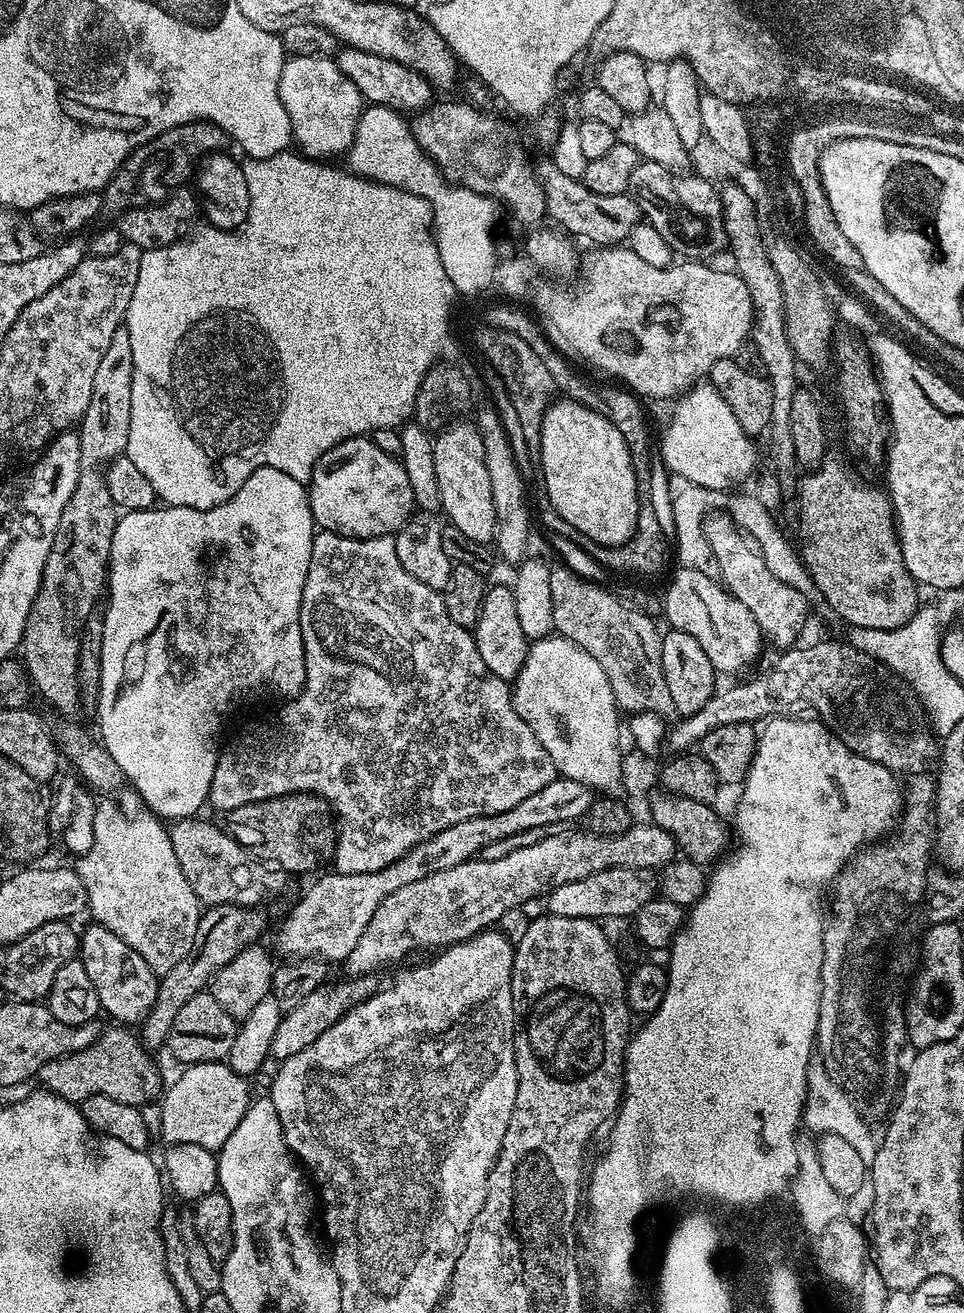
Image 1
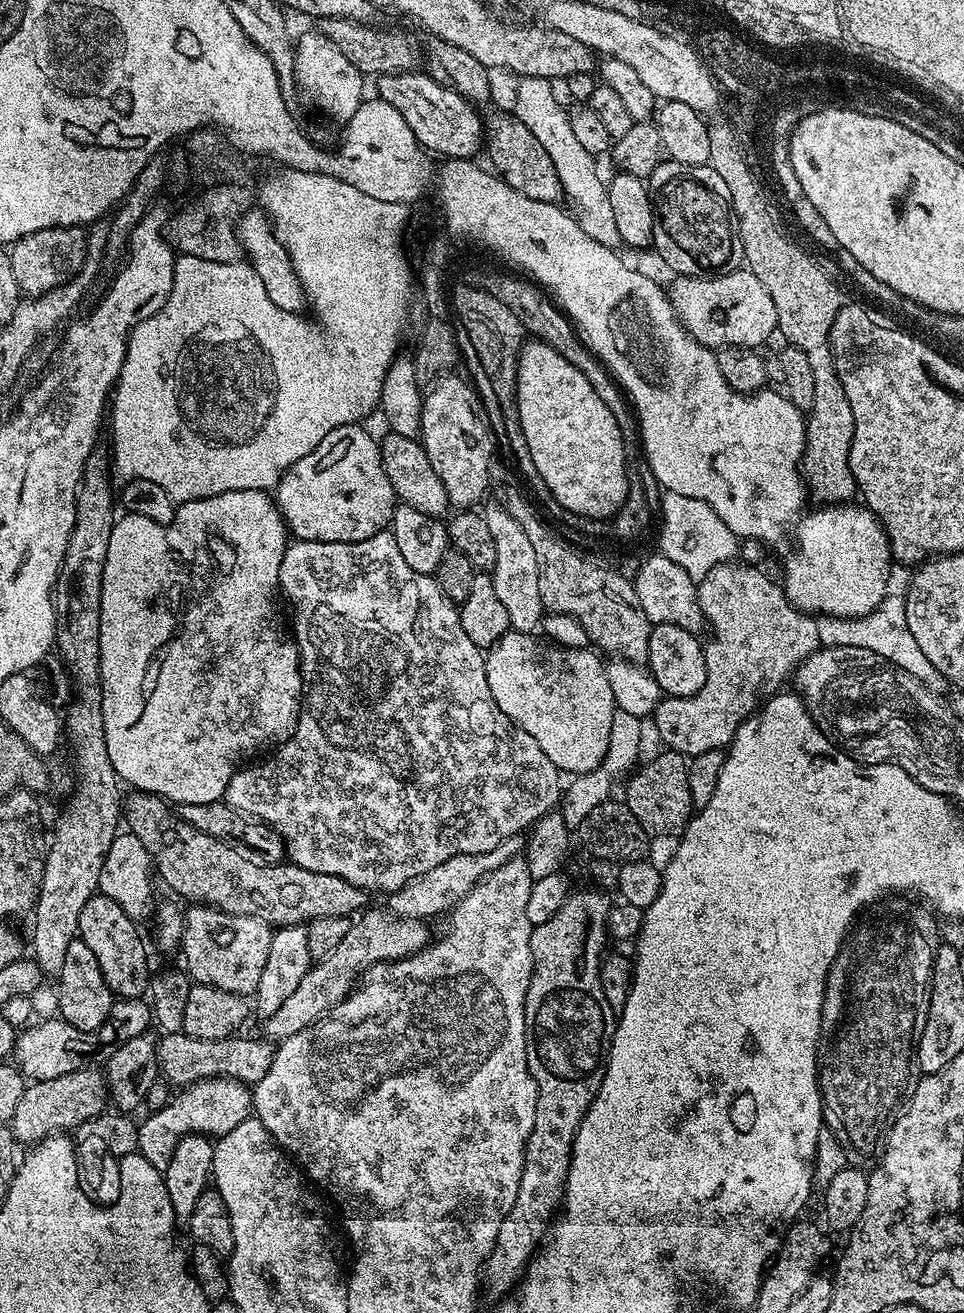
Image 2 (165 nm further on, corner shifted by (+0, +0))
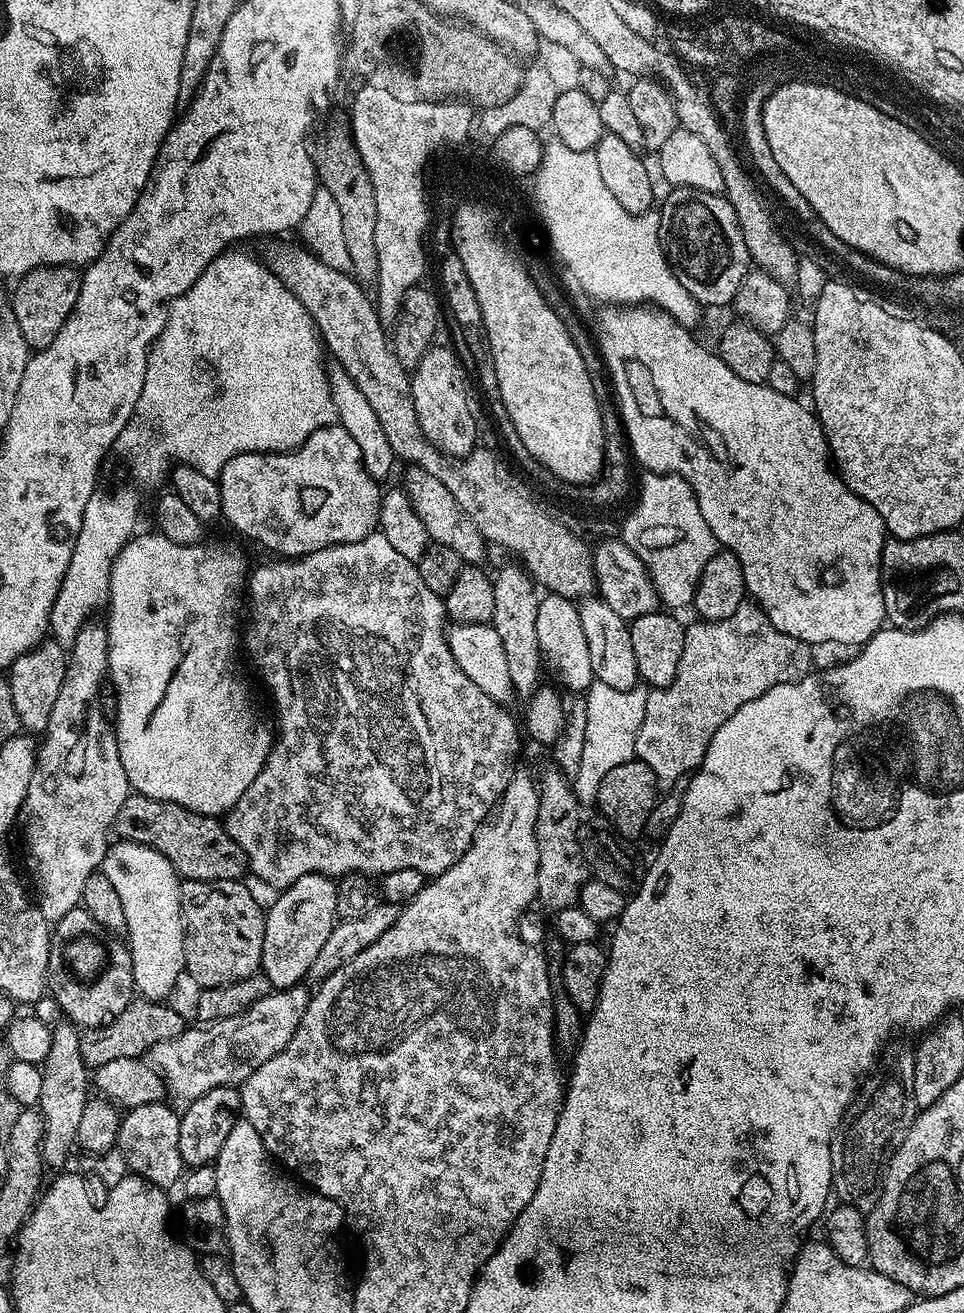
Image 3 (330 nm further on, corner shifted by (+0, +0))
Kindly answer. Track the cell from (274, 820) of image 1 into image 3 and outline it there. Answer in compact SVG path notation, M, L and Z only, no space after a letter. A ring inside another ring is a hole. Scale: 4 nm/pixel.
M130 794L118 810L114 832L121 841L144 844L164 855L184 880L240 880L243 872L249 871L242 846L230 838L217 817L191 812L174 802Z

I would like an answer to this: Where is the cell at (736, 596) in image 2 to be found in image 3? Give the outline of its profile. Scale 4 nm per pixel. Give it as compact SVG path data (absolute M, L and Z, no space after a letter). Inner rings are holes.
M745 602L740 605L738 610L734 610L734 614L730 614L728 618L721 620L702 620L697 619L696 624L688 624L684 634L684 649L682 650L682 658L678 662L678 670L674 682L670 682L670 686L665 688L652 688L646 698L646 714L642 718L642 730L638 730L638 742L636 743L635 759L646 762L646 766L650 766L650 770L654 770L657 781L661 785L672 784L675 780L683 781L685 777L696 771L701 764L704 763L704 755L710 746L710 738L714 738L714 734L718 730L718 726L722 726L722 722L726 722L726 718L730 718L730 714L734 714L742 706L746 706L746 702L754 702L754 698L758 698L762 694L766 694L766 690L770 690L779 684L789 684L795 680L801 680L804 676L809 675L813 671L812 668L812 652L813 645L802 642L798 638L790 638L790 634L782 634L770 622L770 618L755 602Z

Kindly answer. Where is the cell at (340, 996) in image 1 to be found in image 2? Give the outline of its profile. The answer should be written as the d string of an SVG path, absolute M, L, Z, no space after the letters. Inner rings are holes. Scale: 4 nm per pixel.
M183 1031L176 1033L163 1033L159 1037L156 1046L156 1060L160 1063L160 1072L172 1084L177 1086L192 1085L196 1080L205 1080L211 1076L229 1076L232 1080L242 1082L247 1086L254 1086L262 1078L266 1078L266 1070L270 1070L273 1045L267 1039L247 1040L244 1034L233 1034L225 1040L203 1040L202 1038L190 1038Z

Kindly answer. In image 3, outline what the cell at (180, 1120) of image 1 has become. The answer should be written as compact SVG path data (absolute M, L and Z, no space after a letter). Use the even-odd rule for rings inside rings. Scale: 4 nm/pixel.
M160 1100L129 1109L121 1119L116 1143L129 1171L159 1188L170 1190L184 1174L181 1154L177 1148L179 1124L177 1113L168 1109Z

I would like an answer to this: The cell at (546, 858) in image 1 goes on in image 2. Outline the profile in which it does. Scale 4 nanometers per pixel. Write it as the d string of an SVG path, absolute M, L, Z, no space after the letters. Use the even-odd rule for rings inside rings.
M368 910L359 918L352 920L346 938L338 942L334 950L323 959L317 959L308 969L294 994L282 1003L274 1014L263 1021L263 1035L279 1042L298 1034L303 1028L310 1028L352 993L358 981L375 964L387 964L390 960L401 960L421 952L428 947L430 935L424 920L414 918L394 918L387 910L372 912Z

